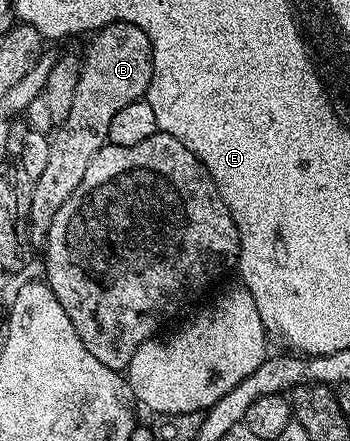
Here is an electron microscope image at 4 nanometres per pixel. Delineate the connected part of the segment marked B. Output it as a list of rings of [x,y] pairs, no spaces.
[[[107,23],[93,37],[93,44],[83,51],[79,85],[71,100],[71,113],[67,113],[64,121],[52,132],[47,165],[38,179],[33,180],[29,210],[29,242],[33,245],[44,244],[55,213],[59,213],[59,209],[63,209],[63,201],[79,189],[79,181],[83,181],[83,173],[87,173],[91,157],[109,143],[109,130],[115,113],[119,113],[123,105],[131,105],[131,101],[146,98],[151,85],[153,50],[147,33],[143,33],[139,25]]]

